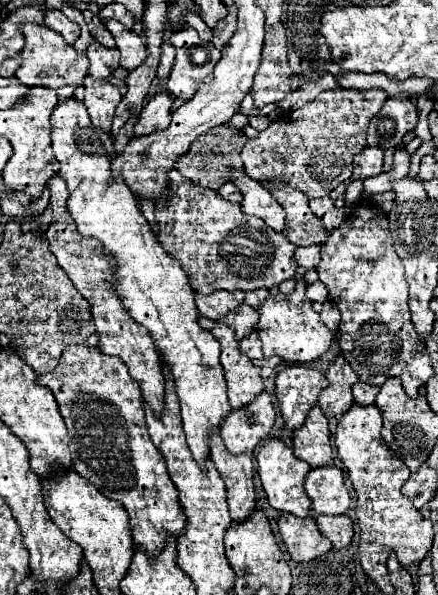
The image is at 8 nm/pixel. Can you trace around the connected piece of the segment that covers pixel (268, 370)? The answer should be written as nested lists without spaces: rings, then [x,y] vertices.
[[[271,357],[271,359],[259,359],[255,361],[255,365],[261,369],[261,377],[269,377],[273,373],[273,369],[281,363],[279,357]]]

